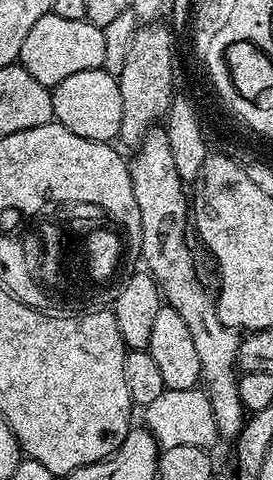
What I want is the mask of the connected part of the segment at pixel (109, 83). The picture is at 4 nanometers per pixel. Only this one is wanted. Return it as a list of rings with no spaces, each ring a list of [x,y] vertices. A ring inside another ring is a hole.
[[[105,68],[75,72],[68,80],[60,80],[52,88],[52,104],[54,116],[60,125],[68,128],[68,132],[76,132],[76,136],[84,136],[84,140],[113,143],[120,132],[122,119],[122,101],[117,77],[109,74]]]

